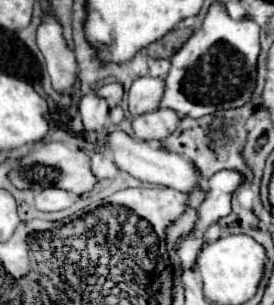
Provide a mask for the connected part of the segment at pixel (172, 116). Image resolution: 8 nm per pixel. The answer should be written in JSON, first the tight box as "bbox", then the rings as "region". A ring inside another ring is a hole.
{"bbox":[132,108,180,140],"region":[[[158,108],[132,118],[132,128],[140,140],[164,140],[178,128],[180,118],[170,108]]]}

